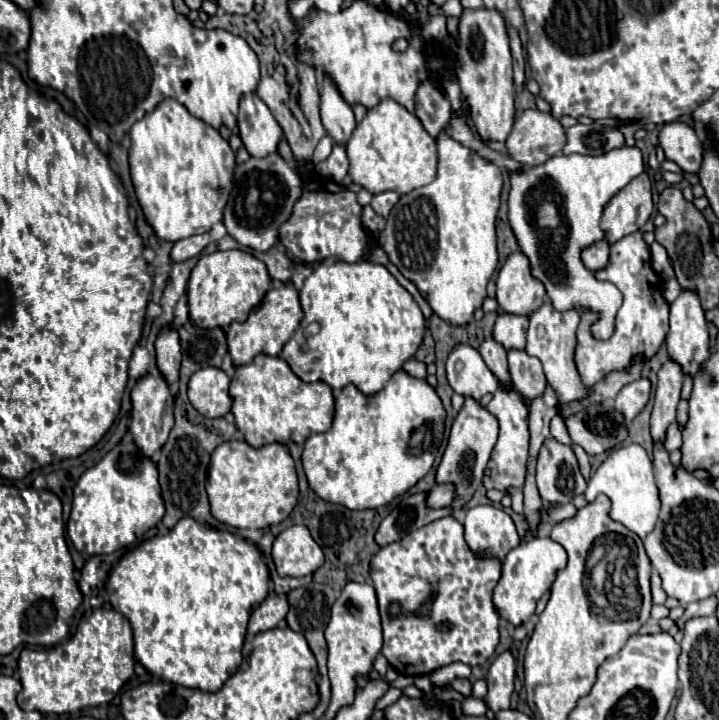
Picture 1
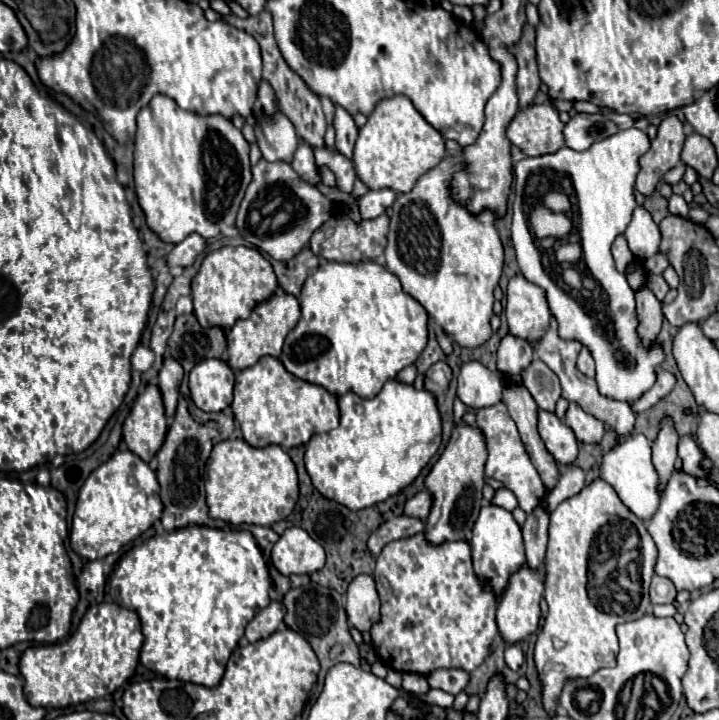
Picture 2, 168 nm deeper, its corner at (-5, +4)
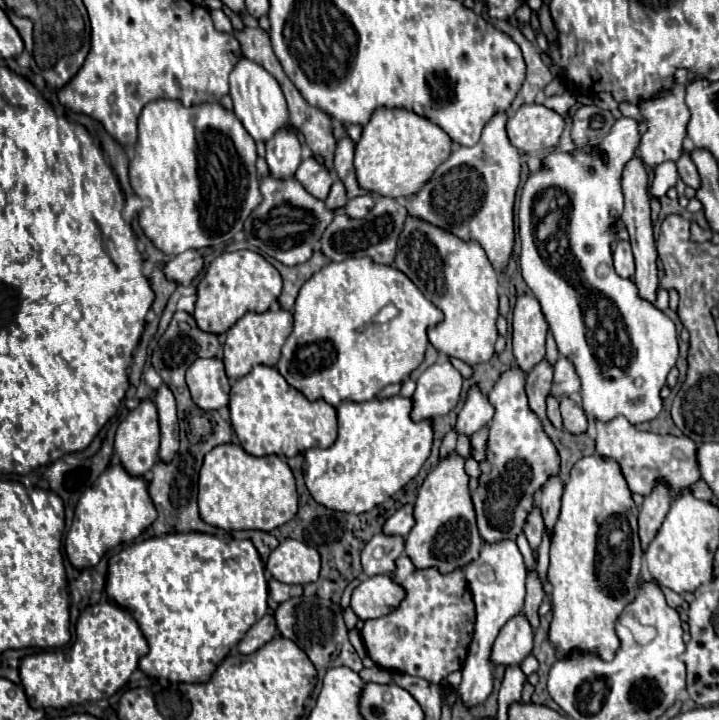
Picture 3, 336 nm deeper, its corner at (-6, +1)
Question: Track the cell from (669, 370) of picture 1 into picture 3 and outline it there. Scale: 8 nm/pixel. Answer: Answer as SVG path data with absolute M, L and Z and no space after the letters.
M657 483L653 493L645 497L639 513L639 541L643 551L649 547L653 537L657 535L671 505L669 499L671 499L671 491L663 483Z

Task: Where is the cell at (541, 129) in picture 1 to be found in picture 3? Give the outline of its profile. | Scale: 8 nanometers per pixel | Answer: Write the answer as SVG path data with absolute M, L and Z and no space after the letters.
M537 103L521 105L521 109L507 119L507 135L511 143L529 155L557 147L563 129L565 119L557 111Z

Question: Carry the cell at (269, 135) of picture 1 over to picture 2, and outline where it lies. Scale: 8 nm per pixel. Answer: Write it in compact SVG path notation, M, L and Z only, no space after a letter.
M282 112L276 114L276 122L260 122L260 126L254 126L254 132L264 160L292 160L298 136L292 122Z

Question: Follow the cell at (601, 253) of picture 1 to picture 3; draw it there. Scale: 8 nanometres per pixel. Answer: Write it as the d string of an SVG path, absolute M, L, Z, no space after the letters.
M617 241L617 247L613 251L613 261L615 261L615 271L629 279L635 273L635 261L633 261L633 251L629 241Z

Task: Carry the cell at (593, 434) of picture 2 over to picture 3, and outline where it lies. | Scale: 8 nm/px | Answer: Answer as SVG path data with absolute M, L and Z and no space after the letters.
M563 397L561 399L561 417L563 417L563 427L569 431L569 433L585 433L589 423L587 423L587 417L581 409L581 405L577 405L573 399L569 397Z

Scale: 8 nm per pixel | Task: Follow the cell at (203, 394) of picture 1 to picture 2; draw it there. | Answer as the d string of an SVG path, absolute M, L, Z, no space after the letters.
M204 360L190 372L190 396L204 412L222 412L232 404L234 370L222 360Z

